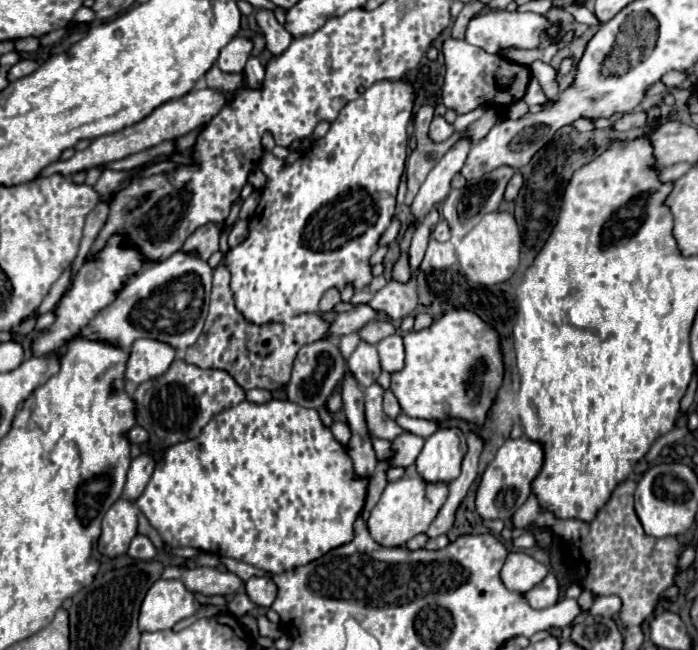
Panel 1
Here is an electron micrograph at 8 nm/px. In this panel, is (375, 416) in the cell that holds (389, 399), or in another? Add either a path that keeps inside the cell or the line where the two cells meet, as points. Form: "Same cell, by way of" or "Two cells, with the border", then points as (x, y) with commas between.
Two cells, with the border (385, 390), (385, 395), (383, 396), (383, 408), (385, 414), (389, 415), (390, 417), (392, 417), (392, 419), (396, 420)

